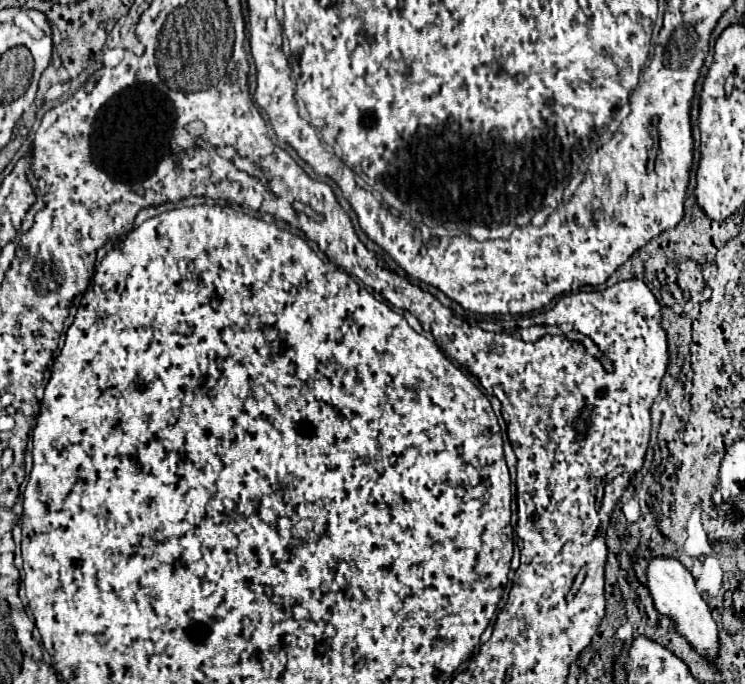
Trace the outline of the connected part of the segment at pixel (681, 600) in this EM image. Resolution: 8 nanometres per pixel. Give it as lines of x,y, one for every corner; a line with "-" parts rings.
655,556
647,566
647,588
653,598
655,610
673,620
677,634
681,634
691,648
703,656
709,664
715,664
719,658
719,632
717,624
711,618
711,610
707,602
701,598
693,574
677,560
669,556

